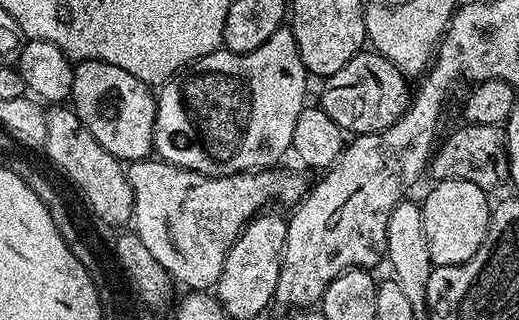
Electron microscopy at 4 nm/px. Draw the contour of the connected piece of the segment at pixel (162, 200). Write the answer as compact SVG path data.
M145 159L134 161L127 166L128 182L134 195L132 220L134 232L146 243L146 248L158 263L168 272L173 282L180 281L188 291L208 291L220 278L220 268L224 266L226 255L236 241L244 226L261 212L271 201L292 201L303 198L306 184L292 173L283 173L280 167L265 167L259 171L241 171L239 173L221 173L209 175L183 169L169 161Z

